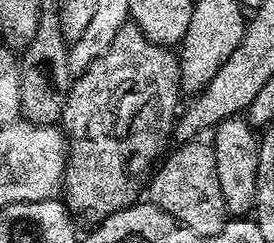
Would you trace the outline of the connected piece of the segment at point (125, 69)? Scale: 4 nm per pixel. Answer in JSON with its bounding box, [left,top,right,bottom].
[60,22,180,226]

